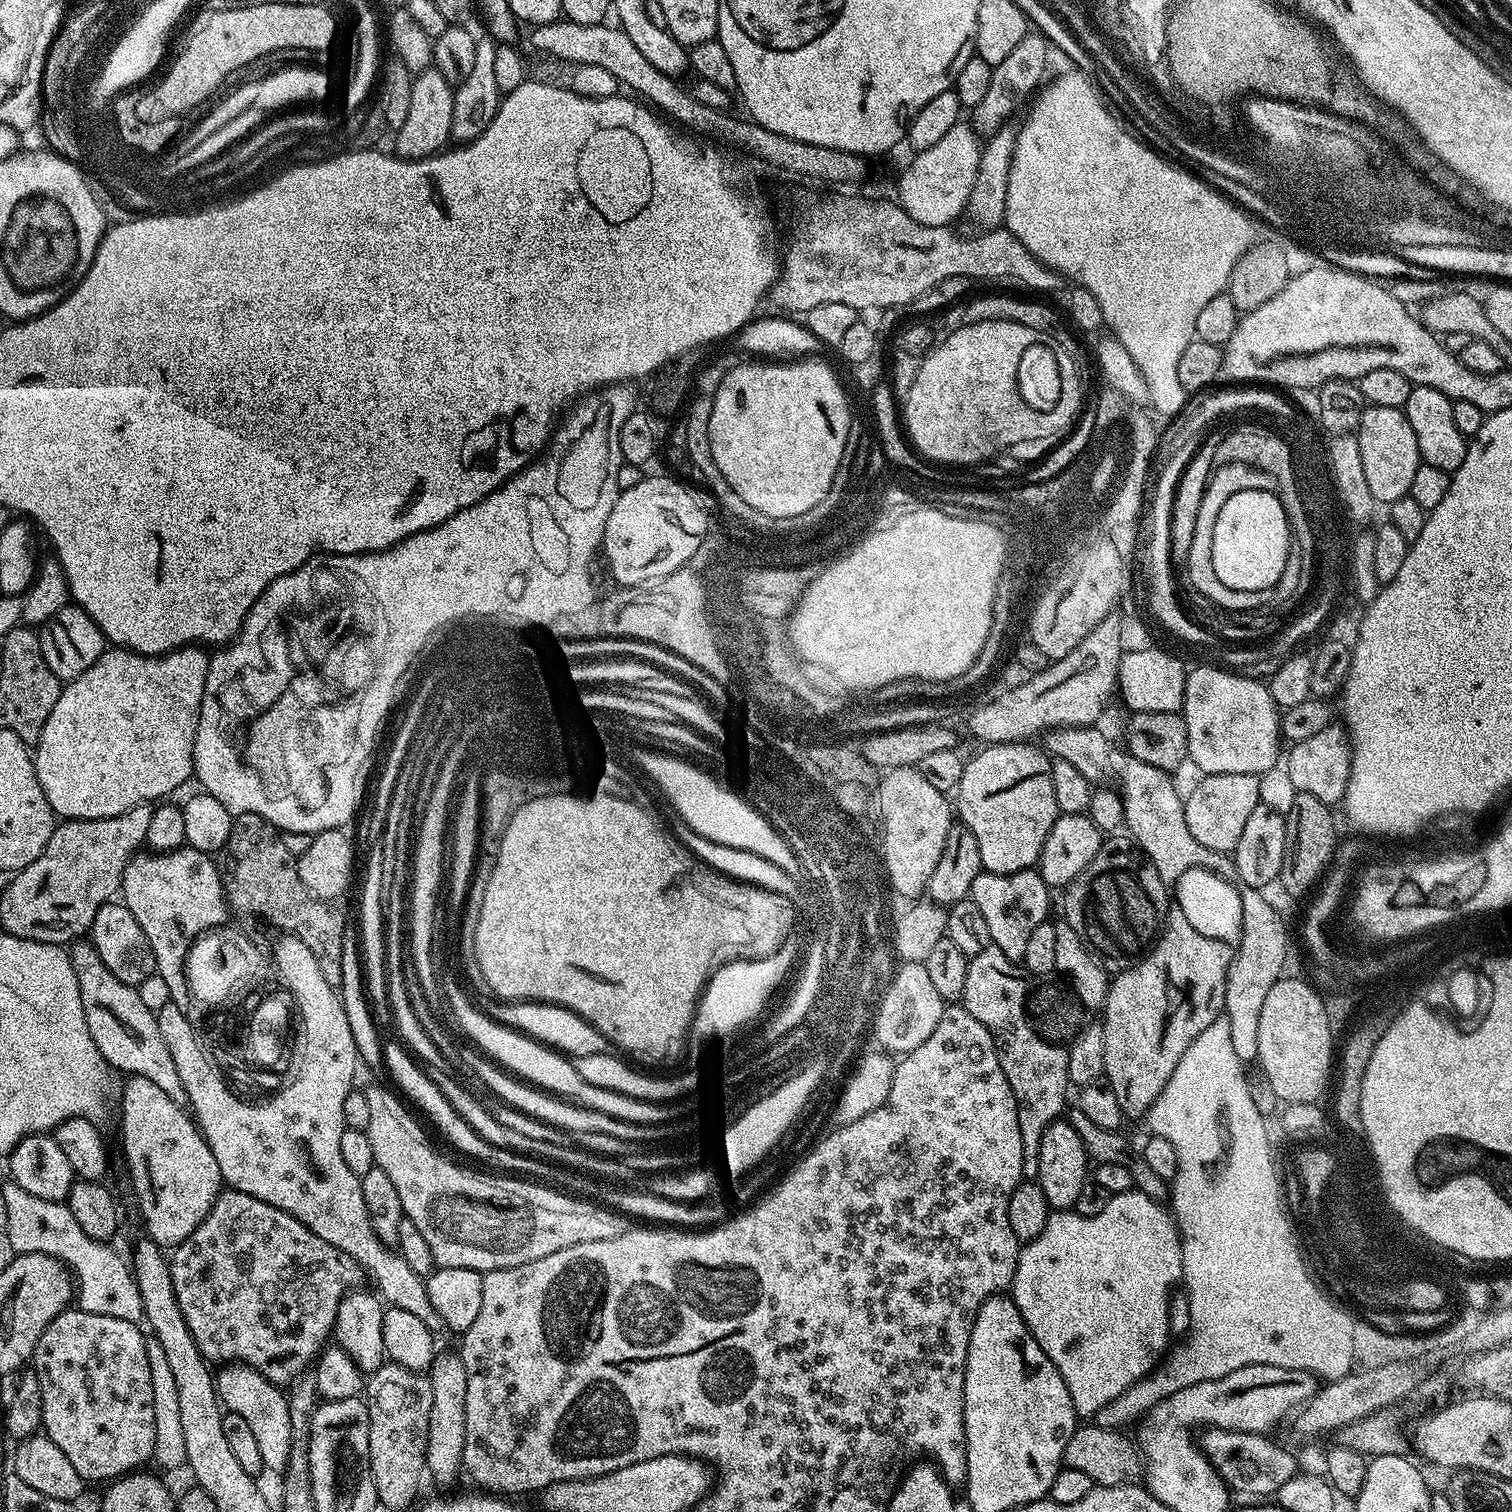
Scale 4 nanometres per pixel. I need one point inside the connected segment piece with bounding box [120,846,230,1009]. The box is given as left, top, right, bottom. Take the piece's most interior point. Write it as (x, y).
(177, 896)

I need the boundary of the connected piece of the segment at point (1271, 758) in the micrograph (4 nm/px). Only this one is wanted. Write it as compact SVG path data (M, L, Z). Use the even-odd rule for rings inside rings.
M1201 664L1193 667L1186 678L1186 694L1184 695L1184 706L1182 715L1186 722L1186 734L1188 735L1188 760L1196 763L1201 768L1201 773L1213 776L1214 774L1250 774L1251 776L1260 776L1268 772L1276 764L1276 759L1281 759L1282 748L1282 712L1276 707L1274 698L1270 698L1270 690L1267 683L1251 680L1248 676L1239 676L1241 674L1236 670L1229 670L1224 666L1213 666L1210 664Z

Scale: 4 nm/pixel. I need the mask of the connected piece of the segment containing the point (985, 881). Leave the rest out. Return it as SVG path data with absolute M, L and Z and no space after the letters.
M1029 870L1014 874L994 874L981 871L978 878L974 878L974 886L970 899L982 914L990 929L992 944L1006 954L1006 958L1017 962L1023 961L1026 946L1034 930L1042 926L1049 919L1048 895L1050 889L1045 880L1040 877L1039 871Z

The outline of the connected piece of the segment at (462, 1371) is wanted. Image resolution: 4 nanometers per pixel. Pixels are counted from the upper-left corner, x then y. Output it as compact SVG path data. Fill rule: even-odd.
M439 1351L427 1369L433 1401L427 1427L427 1454L425 1467L429 1477L444 1486L452 1483L463 1463L465 1446L466 1368L457 1351Z

